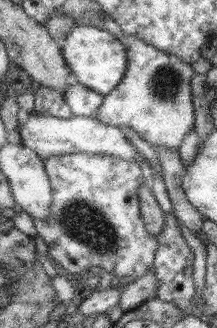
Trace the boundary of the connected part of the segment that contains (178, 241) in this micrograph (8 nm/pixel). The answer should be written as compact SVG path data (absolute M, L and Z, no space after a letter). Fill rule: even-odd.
M163 212L165 216L163 229L160 234L156 234L158 247L153 256L153 273L157 278L157 287L153 296L162 302L172 302L178 310L183 311L189 307L190 301L195 293L195 284L192 277L193 254L182 235L178 232L175 217Z

